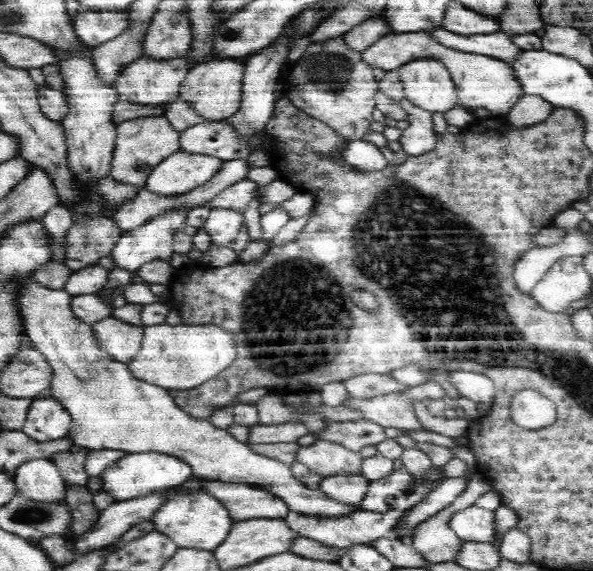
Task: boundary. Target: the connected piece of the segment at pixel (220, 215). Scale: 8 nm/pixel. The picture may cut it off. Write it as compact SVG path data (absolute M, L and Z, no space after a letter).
M211 208L203 229L211 236L214 245L231 246L245 223L243 212L235 209Z

